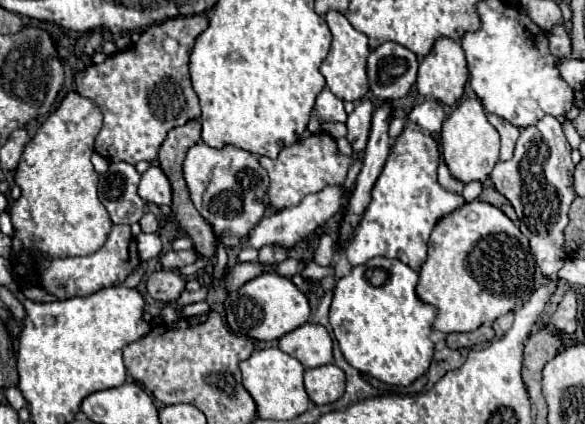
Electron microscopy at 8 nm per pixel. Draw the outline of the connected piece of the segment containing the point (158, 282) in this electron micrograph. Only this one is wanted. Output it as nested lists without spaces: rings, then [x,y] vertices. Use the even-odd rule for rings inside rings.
[[[157,271],[149,275],[147,291],[153,299],[169,305],[175,303],[179,295],[185,291],[185,281],[173,271]]]

